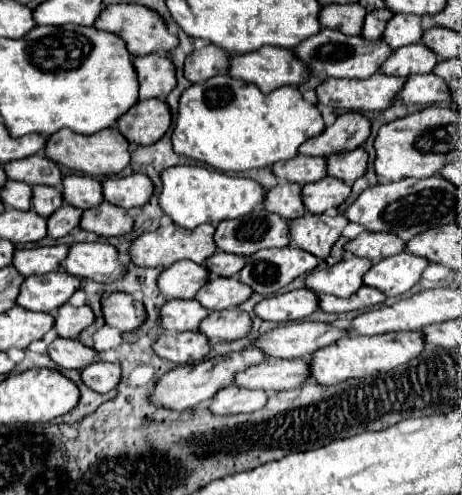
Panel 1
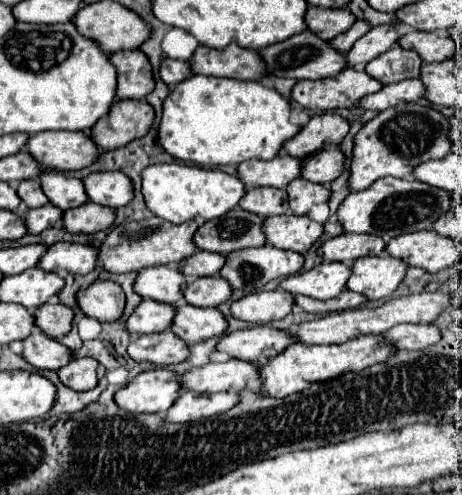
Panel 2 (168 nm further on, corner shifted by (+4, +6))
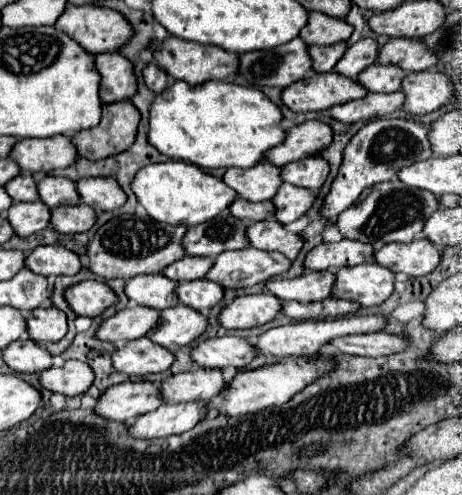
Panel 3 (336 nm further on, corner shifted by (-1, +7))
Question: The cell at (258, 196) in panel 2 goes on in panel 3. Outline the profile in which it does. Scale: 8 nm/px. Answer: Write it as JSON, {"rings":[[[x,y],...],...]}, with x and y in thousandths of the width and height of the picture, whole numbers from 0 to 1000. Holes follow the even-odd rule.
{"rings":[[[513,400],[513,404],[504,404],[496,424],[517,444],[561,448],[561,444],[587,444],[595,416],[587,412],[587,404],[574,404],[574,408],[535,408],[535,404]]]}

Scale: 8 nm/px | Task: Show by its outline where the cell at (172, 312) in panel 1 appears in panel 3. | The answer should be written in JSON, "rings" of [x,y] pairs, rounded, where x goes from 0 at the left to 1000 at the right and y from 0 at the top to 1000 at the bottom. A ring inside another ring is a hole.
{"rings":[[[275,618],[271,626],[258,626],[249,638],[223,646],[206,671],[210,687],[240,691],[249,699],[314,679],[331,655],[340,655],[344,630],[331,622],[310,618]]]}

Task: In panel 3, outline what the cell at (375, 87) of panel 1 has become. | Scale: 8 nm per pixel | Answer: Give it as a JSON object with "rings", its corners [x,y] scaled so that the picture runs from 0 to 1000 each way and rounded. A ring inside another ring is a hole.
{"rings":[[[725,145],[677,149],[613,178],[613,210],[634,226],[686,226],[786,198],[794,182]]]}

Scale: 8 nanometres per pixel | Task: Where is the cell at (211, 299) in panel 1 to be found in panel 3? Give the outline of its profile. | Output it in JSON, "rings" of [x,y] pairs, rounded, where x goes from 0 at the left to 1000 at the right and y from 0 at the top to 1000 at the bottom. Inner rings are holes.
{"rings":[[[452,566],[387,570],[379,590],[383,590],[383,602],[392,614],[400,614],[435,634],[448,634],[483,602],[483,582]]]}

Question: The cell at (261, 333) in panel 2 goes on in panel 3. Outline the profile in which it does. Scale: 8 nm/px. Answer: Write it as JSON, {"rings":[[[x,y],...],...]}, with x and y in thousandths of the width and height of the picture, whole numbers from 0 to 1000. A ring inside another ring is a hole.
{"rings":[[[483,679],[483,683],[448,683],[435,687],[413,707],[413,727],[431,743],[526,743],[552,723],[556,711],[543,695],[535,695],[526,683],[509,679]]]}

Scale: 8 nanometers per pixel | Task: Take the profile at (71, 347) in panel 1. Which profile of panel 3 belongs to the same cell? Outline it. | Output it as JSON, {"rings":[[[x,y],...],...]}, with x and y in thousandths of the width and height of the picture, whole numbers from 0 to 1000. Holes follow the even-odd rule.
{"rings":[[[54,679],[6,707],[6,731],[32,752],[84,756],[115,735],[115,723],[97,703],[84,703],[71,687]]]}

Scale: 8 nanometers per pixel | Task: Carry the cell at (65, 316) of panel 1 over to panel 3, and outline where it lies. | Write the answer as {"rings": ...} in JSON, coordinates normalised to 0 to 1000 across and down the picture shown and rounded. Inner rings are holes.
{"rings":[[[115,618],[76,622],[58,642],[58,675],[80,695],[123,691],[145,675],[145,642]]]}

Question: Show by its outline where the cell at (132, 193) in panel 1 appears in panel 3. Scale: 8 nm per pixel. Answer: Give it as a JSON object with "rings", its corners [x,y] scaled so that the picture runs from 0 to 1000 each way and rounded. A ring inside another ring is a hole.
{"rings":[[[240,360],[167,364],[167,388],[175,396],[175,408],[206,420],[206,428],[249,424],[275,404],[262,376]]]}

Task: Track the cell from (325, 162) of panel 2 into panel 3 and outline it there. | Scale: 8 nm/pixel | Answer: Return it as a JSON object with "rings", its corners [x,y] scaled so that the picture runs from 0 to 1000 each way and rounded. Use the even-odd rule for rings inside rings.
{"rings":[[[695,315],[656,319],[656,323],[630,327],[608,339],[613,368],[652,376],[652,380],[669,380],[677,388],[686,388],[699,376],[708,352],[712,352],[712,331]]]}

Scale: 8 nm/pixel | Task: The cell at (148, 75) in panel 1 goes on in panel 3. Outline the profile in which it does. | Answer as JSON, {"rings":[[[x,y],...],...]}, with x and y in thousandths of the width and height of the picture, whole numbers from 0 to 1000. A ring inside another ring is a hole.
{"rings":[[[258,105],[206,109],[206,137],[219,154],[219,206],[262,206],[279,202],[297,186],[297,162],[288,149],[288,129],[271,121]]]}

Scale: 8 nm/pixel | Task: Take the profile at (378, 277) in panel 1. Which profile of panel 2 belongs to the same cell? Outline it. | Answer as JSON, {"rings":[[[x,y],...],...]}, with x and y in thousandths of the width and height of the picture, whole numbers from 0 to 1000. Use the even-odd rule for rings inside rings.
{"rings":[[[840,511],[788,519],[762,535],[762,556],[749,580],[792,596],[797,604],[827,604],[861,584],[879,547],[883,535],[866,523],[840,519]]]}

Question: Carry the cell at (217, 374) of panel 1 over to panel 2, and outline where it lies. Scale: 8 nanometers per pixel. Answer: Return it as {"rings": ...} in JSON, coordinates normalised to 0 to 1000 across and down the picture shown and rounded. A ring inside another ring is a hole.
{"rings":[[[329,745],[329,749],[312,749],[303,754],[299,762],[290,762],[268,786],[260,786],[251,794],[251,814],[281,830],[281,834],[359,834],[368,822],[372,822],[372,810],[381,810],[381,802],[403,790],[394,778],[390,778],[390,762],[364,745]]]}

